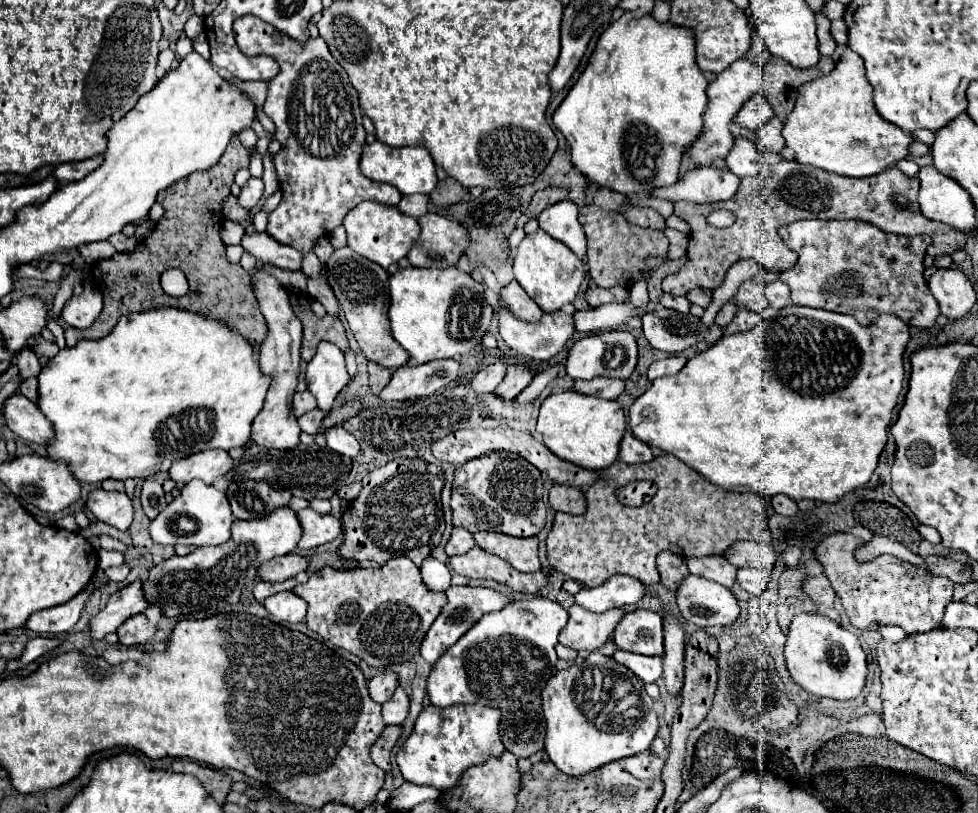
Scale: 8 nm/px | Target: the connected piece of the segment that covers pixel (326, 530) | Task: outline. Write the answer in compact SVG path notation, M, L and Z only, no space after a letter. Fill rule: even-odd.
M306 507L298 511L300 525L304 529L304 535L298 543L298 549L308 551L318 545L334 541L342 533L342 523L334 515L320 515L314 509Z

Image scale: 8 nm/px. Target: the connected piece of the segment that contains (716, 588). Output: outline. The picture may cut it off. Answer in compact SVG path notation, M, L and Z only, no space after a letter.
M688 575L680 581L676 603L682 617L696 627L728 625L736 621L740 613L738 601L730 589L696 575Z

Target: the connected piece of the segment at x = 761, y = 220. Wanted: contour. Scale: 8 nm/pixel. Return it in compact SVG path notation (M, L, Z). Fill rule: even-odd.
M780 153L760 155L760 173L740 181L738 193L730 201L720 203L688 203L676 201L674 213L692 227L692 239L688 245L688 263L674 275L662 281L664 293L686 295L690 289L716 289L722 285L724 275L738 259L756 259L768 271L782 273L797 263L798 254L788 249L780 239L778 227L794 223L798 219L860 219L868 221L882 231L902 235L930 235L932 245L928 247L930 257L940 257L946 247L946 225L928 221L918 207L918 179L904 175L898 167L888 167L880 175L866 178L842 177L816 167L800 165L784 159ZM716 211L732 211L736 221L730 229L716 229L708 225L706 217Z

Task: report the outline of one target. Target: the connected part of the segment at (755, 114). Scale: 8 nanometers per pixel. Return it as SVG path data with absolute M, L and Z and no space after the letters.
M756 93L754 97L748 99L748 103L744 103L744 107L740 109L736 123L740 123L742 127L748 127L752 131L760 129L764 123L768 123L774 117L774 109L772 105L766 101L766 97L762 93Z

